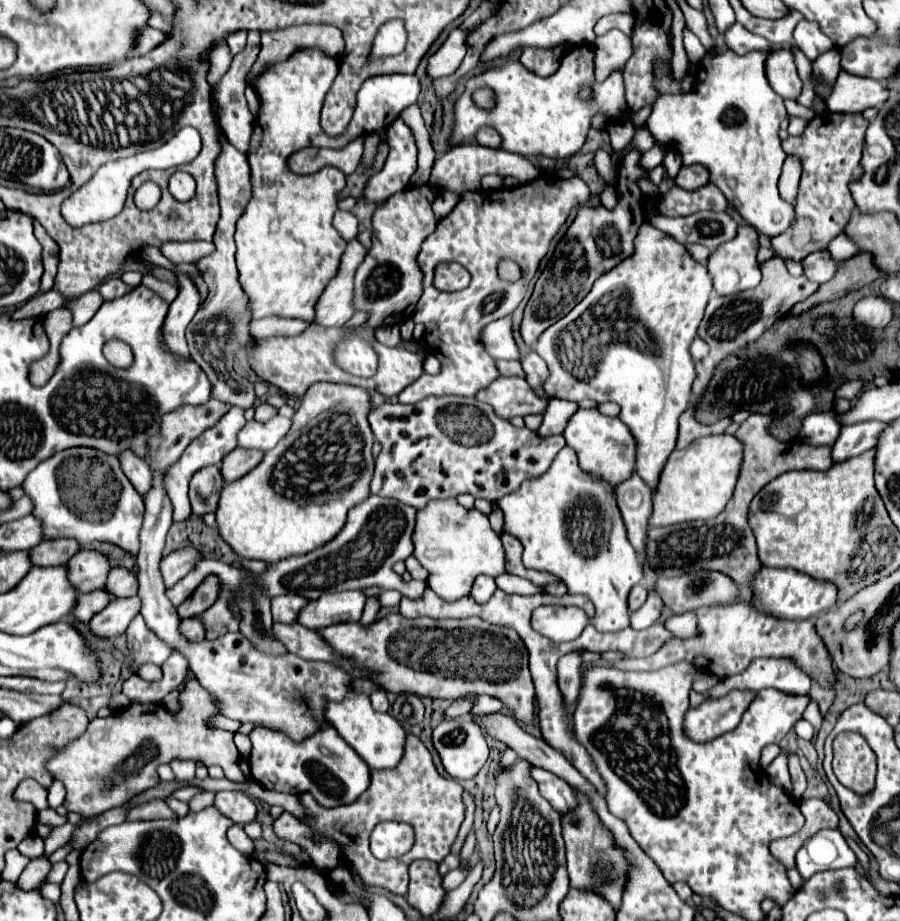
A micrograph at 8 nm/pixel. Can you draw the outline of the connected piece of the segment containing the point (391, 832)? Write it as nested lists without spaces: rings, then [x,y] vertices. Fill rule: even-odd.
[[[383,821],[371,833],[371,851],[377,859],[405,855],[413,847],[413,829],[399,821]]]

